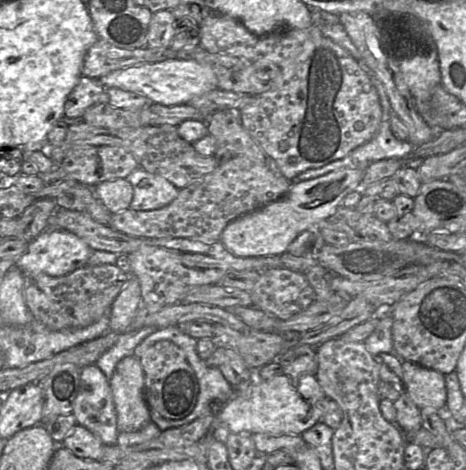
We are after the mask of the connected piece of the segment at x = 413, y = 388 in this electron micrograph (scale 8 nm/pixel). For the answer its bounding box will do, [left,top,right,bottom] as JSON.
[401,361,446,412]

